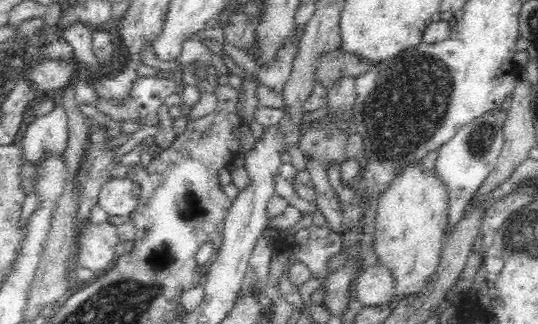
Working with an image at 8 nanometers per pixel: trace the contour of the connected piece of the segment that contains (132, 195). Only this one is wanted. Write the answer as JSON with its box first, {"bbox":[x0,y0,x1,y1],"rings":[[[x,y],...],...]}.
{"bbox":[98,179,140,218],"rings":[[[109,179],[99,193],[98,204],[107,215],[129,218],[139,203],[140,188],[131,179]]]}

